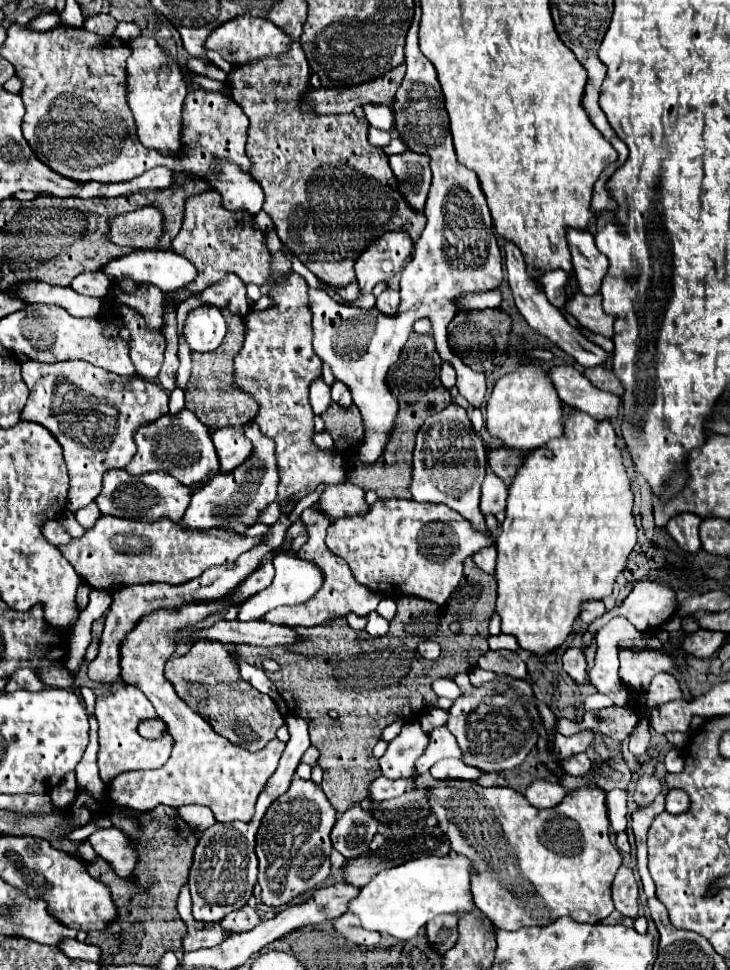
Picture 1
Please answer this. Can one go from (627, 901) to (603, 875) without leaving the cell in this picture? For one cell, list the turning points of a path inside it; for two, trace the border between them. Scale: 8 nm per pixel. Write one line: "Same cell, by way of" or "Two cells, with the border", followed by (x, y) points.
Two cells, with the border (615, 911), (614, 902), (612, 899), (612, 883), (615, 879), (615, 876), (617, 875), (618, 869), (624, 863)

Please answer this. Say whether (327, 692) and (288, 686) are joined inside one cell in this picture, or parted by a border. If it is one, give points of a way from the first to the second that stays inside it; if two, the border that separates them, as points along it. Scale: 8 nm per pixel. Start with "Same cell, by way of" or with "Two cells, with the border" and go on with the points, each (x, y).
Same cell, by way of (308, 684)

